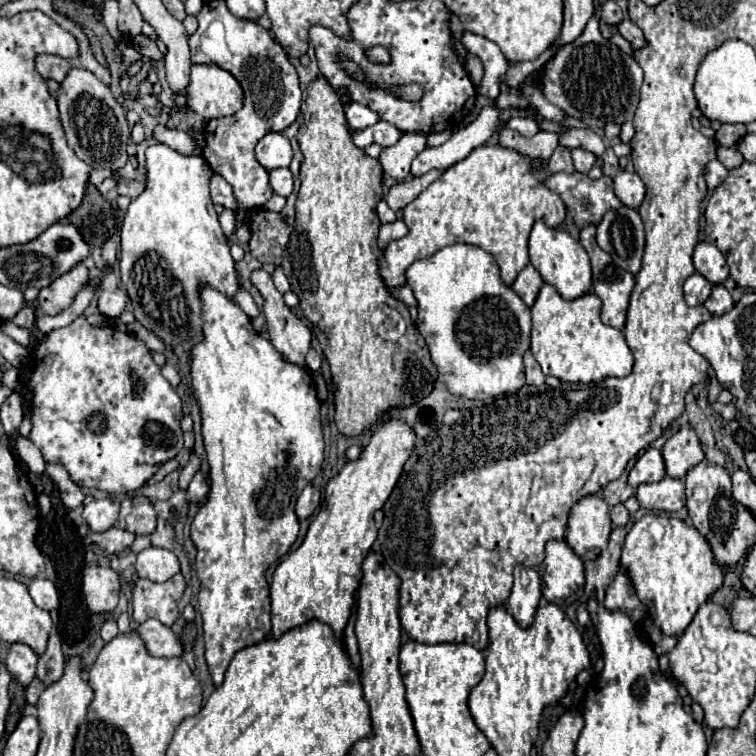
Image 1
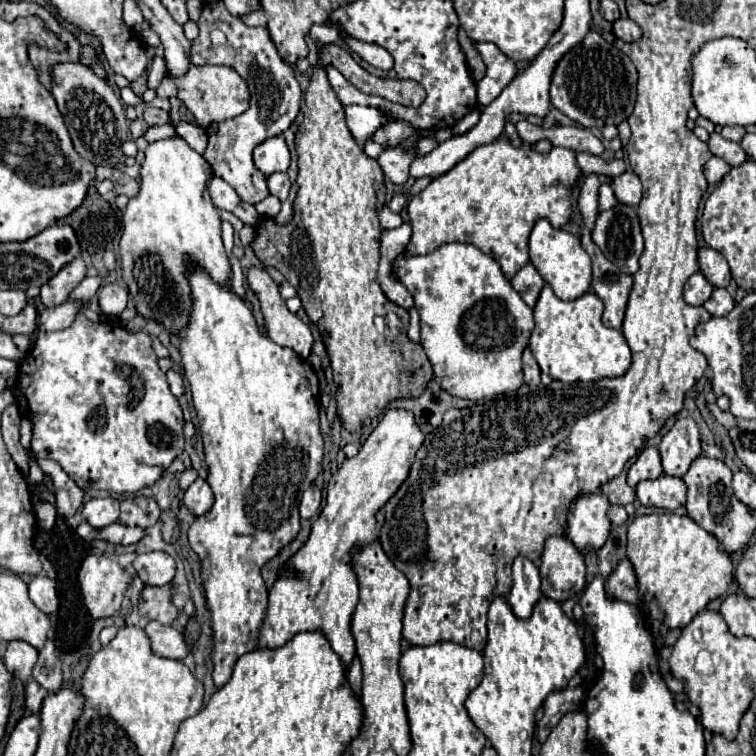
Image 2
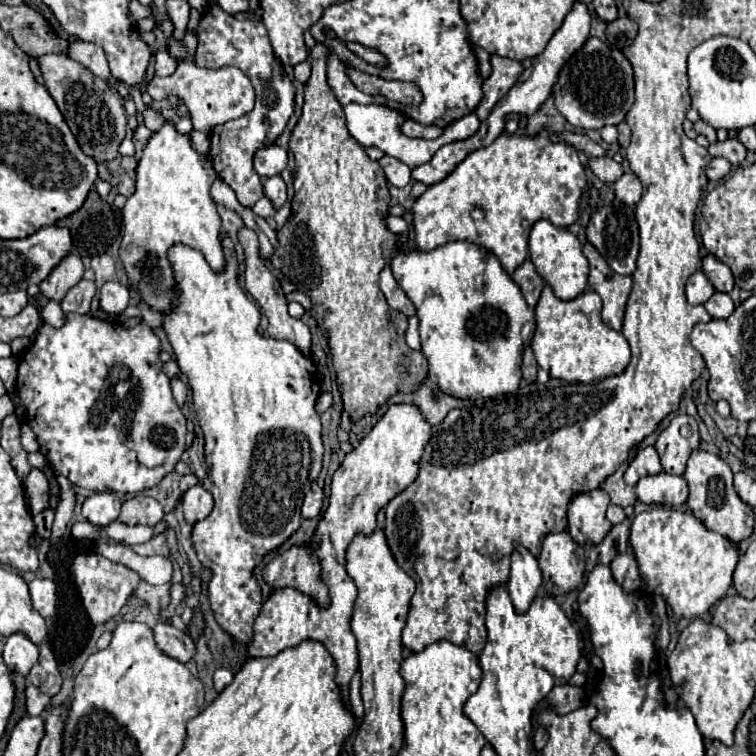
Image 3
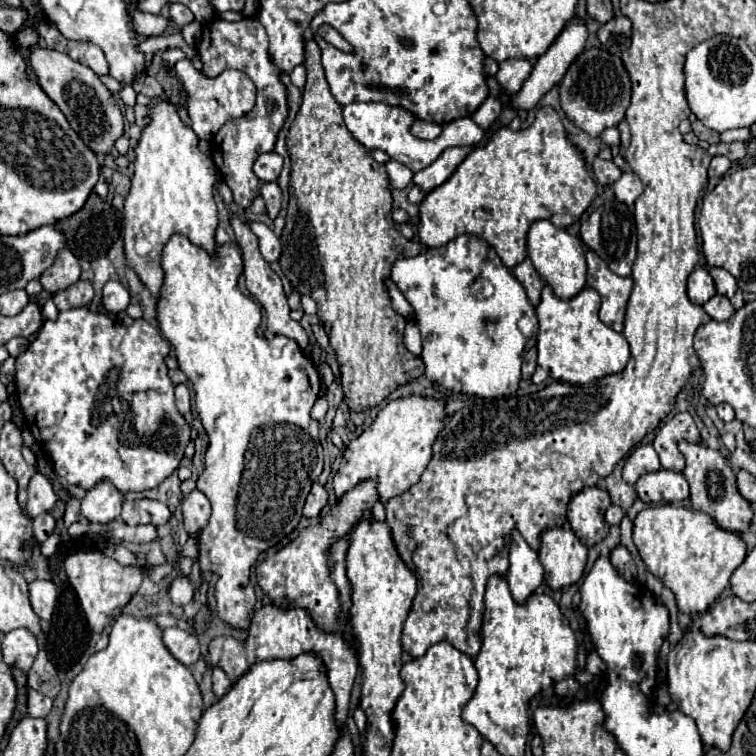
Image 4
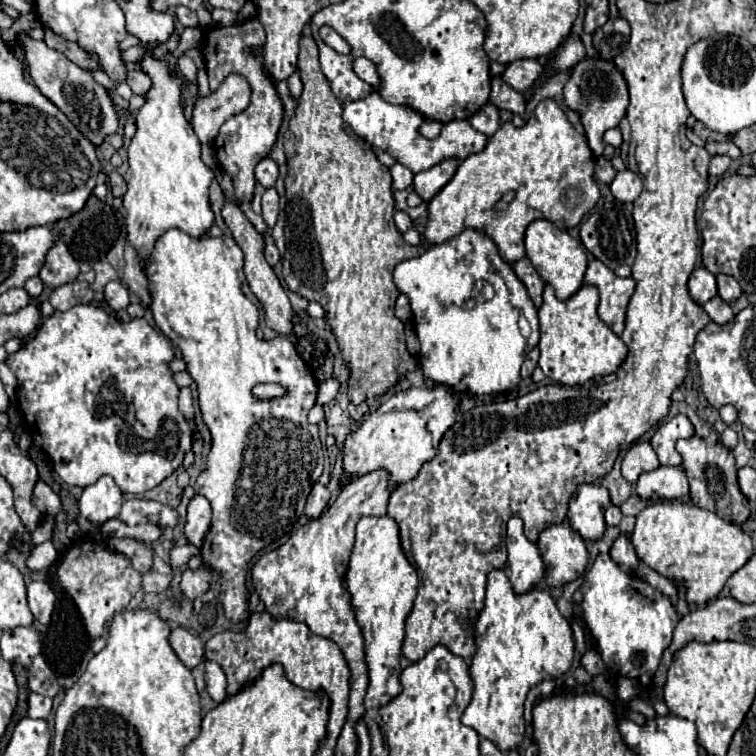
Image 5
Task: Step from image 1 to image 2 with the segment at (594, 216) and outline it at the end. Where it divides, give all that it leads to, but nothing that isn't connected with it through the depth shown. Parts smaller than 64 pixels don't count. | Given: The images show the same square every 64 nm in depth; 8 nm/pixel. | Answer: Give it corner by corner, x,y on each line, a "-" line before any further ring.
602,182
600,186
600,210
608,210
616,204
616,198
614,198
614,192
610,188
610,182

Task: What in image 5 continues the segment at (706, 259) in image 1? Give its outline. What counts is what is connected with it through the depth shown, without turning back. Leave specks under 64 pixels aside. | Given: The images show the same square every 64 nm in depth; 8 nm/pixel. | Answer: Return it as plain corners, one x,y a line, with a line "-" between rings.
718,274
716,280
718,280
718,296
720,296
724,302
734,304
734,302
742,296
742,288
738,286
738,282
736,282
732,276
728,276
728,274

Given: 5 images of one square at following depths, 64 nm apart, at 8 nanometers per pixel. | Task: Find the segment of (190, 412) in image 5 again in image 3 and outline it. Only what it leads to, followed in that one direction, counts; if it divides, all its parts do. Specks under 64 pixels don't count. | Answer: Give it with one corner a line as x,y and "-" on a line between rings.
174,378
172,380
172,394
178,406
186,404
186,396
188,396
188,384
182,378

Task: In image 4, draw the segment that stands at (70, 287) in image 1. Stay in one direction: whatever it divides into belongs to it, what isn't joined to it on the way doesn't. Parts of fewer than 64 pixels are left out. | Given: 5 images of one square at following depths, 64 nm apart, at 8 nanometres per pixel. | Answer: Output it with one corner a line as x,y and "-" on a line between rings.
62,248
56,254
54,264
44,272
44,276
40,276
40,282
44,286
44,290
48,290
50,294
66,290
70,284
74,284
80,278
80,264
76,260
76,256
72,252
68,252
68,248

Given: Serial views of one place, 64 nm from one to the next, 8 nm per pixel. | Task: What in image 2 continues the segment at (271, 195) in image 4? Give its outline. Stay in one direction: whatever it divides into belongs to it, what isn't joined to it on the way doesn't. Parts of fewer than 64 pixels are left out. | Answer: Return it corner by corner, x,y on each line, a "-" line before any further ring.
286,172
270,174
268,176
268,190
270,190
272,196
276,196
280,200
286,200
288,198
288,192
290,192
290,182
288,182

